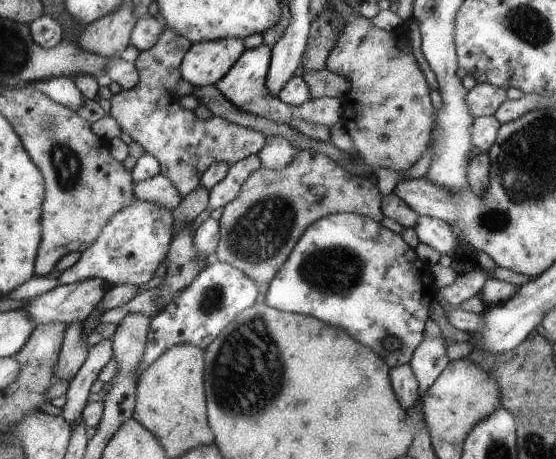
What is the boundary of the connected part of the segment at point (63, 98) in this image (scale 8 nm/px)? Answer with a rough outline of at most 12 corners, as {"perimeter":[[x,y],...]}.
{"perimeter":[[49,77],[28,85],[79,111],[86,98],[71,77]]}

